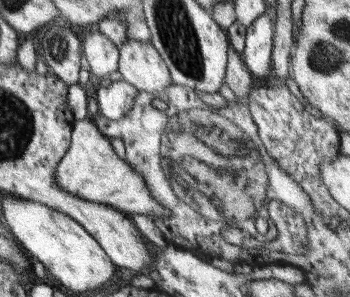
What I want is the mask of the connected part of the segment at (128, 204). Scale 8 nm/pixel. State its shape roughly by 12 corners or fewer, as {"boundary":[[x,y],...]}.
{"boundary":[[91,117],[73,123],[55,180],[128,217],[171,211]]}

